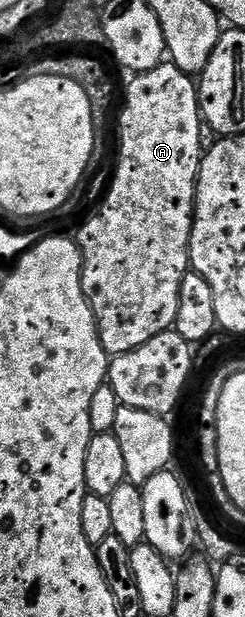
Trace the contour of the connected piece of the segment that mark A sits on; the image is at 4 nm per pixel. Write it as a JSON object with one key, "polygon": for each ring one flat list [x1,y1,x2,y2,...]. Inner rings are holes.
{"polygon":[[161,64,150,68,144,74,136,74,128,86,128,95,124,98,124,111,120,114,120,163,116,166,116,175,112,178,112,187,100,206,100,211,80,230,78,241,84,267,82,268,82,288,86,292,86,300,94,312,94,320,98,328,98,336,102,340,102,348,109,356,134,352,134,348,142,348,146,340,154,340,162,332,173,329,178,316,178,292,182,289,182,280,190,273,188,253,190,252,190,236,192,235,192,217,196,214,196,181,200,171,200,159,204,153,200,143,202,115,200,112,200,92,193,75,182,72,177,66]]}

